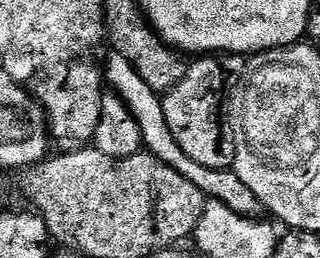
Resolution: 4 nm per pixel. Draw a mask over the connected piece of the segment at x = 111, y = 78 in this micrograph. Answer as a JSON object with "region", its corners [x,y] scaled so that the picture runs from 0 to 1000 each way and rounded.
{"region":[[[344,205],[338,221],[341,244],[325,244],[322,256],[325,314],[338,329],[341,318],[353,329],[344,337],[388,388],[391,407],[416,438],[416,461],[428,469],[441,500],[441,547],[450,578],[463,593],[481,597],[497,620],[509,620],[509,636],[547,651],[547,667],[559,667],[559,682],[584,682],[584,698],[597,698],[597,713],[609,713],[609,729],[638,744],[644,771],[691,779],[741,829],[806,841],[822,814],[816,779],[784,744],[784,729],[775,729],[772,713],[759,713],[744,674],[725,655],[663,659],[634,636],[609,636],[609,620],[588,612],[572,589],[572,574],[559,574],[559,558],[547,558],[547,527],[534,527],[534,496],[522,496],[522,465],[509,450],[509,403],[503,399],[506,368],[459,341],[447,295],[434,295],[434,279],[422,279],[422,264],[409,264],[409,248],[397,248],[397,233],[384,233],[384,217]]]}

